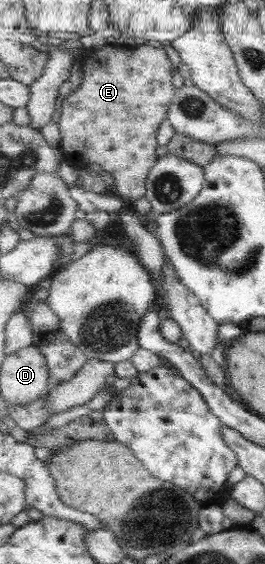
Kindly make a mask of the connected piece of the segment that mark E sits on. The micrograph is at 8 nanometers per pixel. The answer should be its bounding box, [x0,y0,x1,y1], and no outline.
[57,43,177,203]

